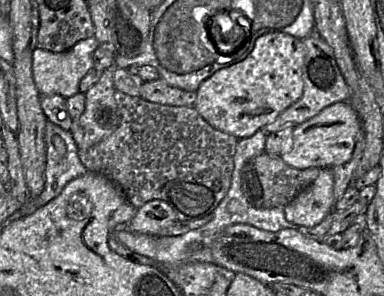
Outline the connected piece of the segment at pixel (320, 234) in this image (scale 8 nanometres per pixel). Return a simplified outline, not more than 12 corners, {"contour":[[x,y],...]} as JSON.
{"contour":[[356,202],[346,210],[333,210],[314,227],[297,231],[324,243],[346,231],[353,219],[366,214],[368,205]]}

